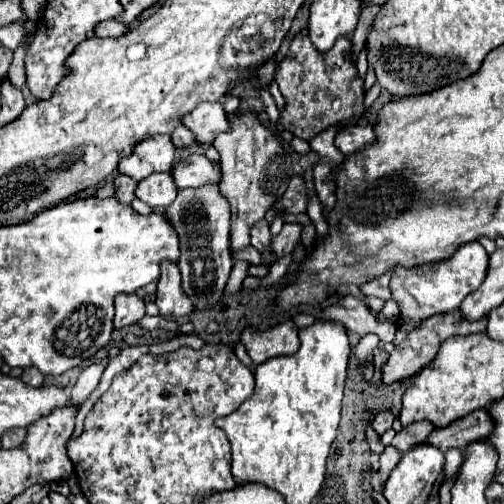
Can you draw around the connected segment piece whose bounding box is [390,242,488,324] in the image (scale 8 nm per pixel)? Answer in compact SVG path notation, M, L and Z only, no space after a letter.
M468 242L454 254L454 258L448 258L446 262L434 262L434 264L422 264L414 268L402 268L396 266L392 270L392 298L400 304L400 316L398 322L418 322L424 318L430 318L434 314L458 310L462 300L472 294L486 278L488 270L488 254L482 248L480 242Z

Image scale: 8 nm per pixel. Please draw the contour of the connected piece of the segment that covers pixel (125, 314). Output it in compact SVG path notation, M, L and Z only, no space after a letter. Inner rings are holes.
M118 294L114 298L114 328L124 328L130 324L136 324L138 320L144 318L144 302L138 294Z

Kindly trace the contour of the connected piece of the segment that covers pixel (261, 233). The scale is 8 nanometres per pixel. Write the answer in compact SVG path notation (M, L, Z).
M262 218L260 222L254 222L252 228L250 228L250 244L260 250L262 254L268 254L268 248L270 248L270 240L272 240L272 234L270 234L270 228L268 228L268 222Z

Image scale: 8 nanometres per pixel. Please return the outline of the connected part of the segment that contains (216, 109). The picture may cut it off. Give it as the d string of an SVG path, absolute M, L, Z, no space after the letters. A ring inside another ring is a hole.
M202 102L182 116L182 124L196 136L198 144L210 146L220 132L228 130L228 118L220 102Z

